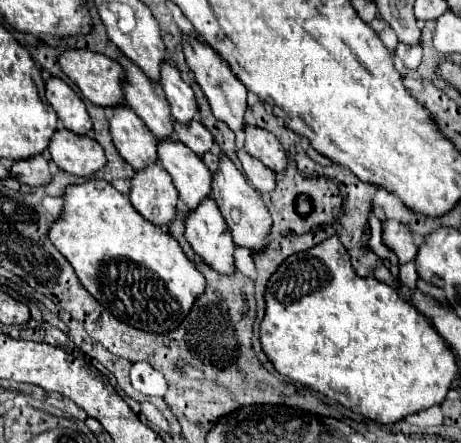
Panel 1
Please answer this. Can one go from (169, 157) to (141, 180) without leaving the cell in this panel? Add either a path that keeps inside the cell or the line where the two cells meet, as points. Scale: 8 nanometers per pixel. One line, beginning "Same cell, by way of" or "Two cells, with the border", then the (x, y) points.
Two cells, with the border (157, 162), (159, 162), (159, 164), (167, 171), (167, 174), (172, 178), (174, 187), (176, 187), (179, 193), (179, 199)

